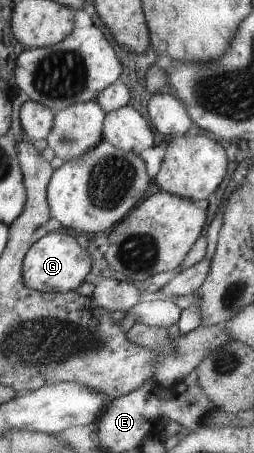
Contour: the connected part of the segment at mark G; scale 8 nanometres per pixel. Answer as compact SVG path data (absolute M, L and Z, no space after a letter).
M66 232L49 233L42 240L38 240L26 254L26 286L30 286L32 290L69 293L86 280L90 270L92 270L92 258L83 238L76 238Z

